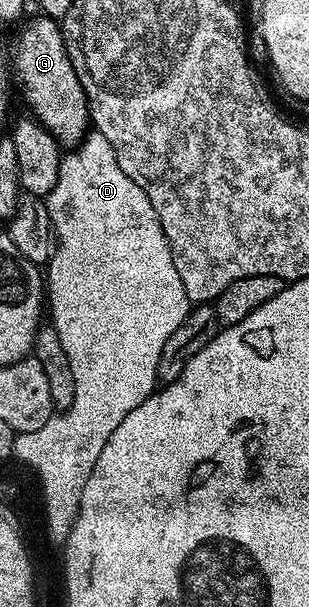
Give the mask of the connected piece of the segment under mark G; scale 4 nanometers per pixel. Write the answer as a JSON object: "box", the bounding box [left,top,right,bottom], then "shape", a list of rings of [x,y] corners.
{"box":[17,16,90,144],"shape":[[[36,16],[17,38],[17,78],[32,117],[42,122],[62,144],[77,144],[90,129],[89,101],[67,56],[65,37],[54,19]]]}

